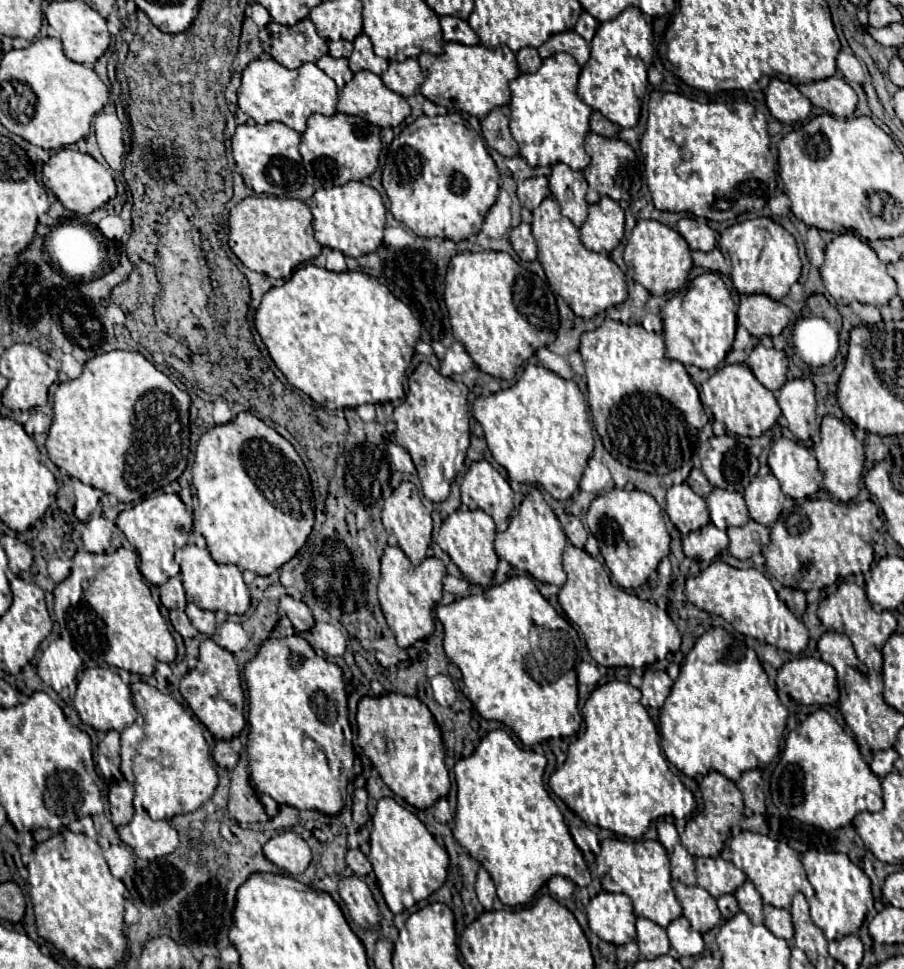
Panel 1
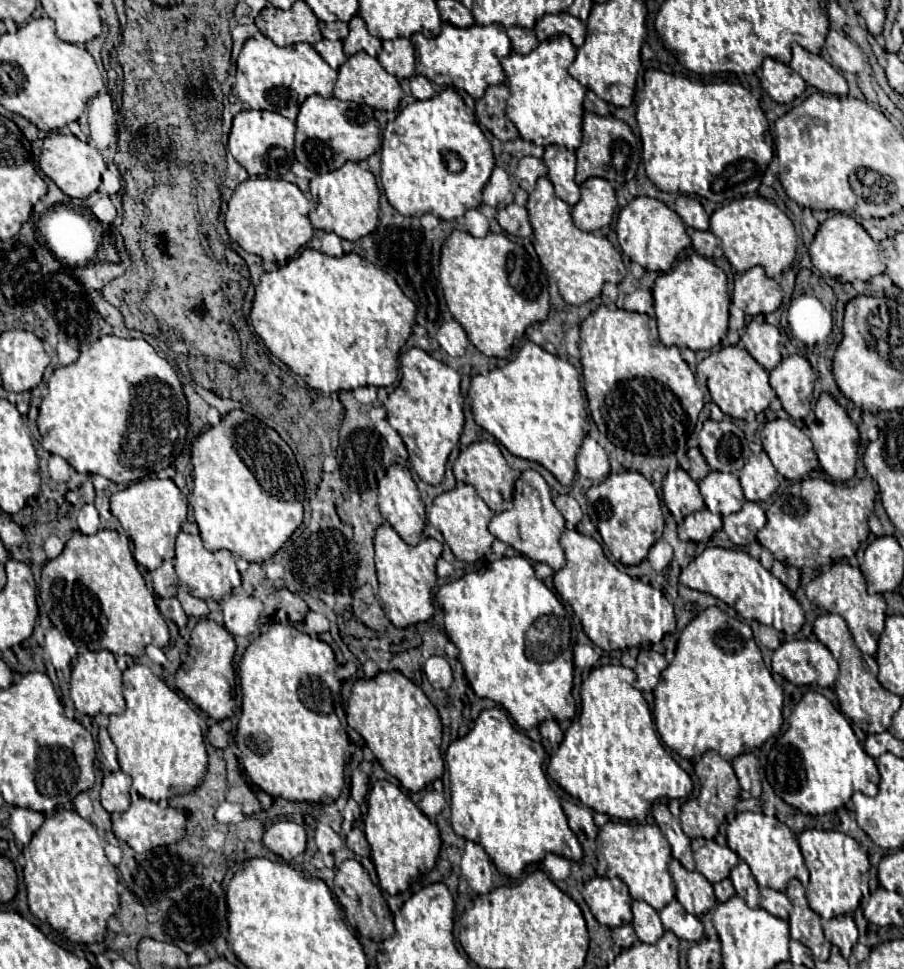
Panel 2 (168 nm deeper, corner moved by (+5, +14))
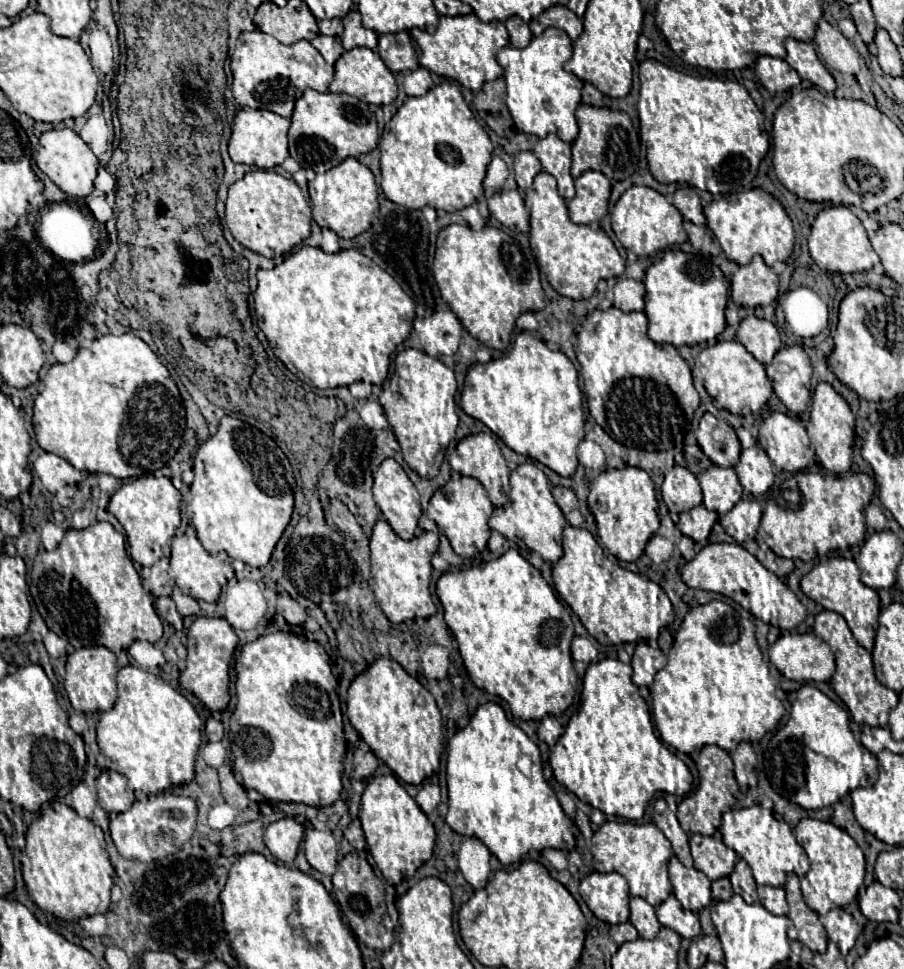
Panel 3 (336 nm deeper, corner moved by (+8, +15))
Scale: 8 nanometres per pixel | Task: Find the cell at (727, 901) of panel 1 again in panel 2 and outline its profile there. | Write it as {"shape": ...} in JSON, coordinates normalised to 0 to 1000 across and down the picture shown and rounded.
{"shape":[[[802,907],[802,909],[798,909],[798,911],[789,913],[789,915],[791,915],[791,926],[793,926],[795,932],[800,932],[800,930],[804,930],[804,928],[809,928],[813,924],[813,917],[811,917],[806,907]]]}

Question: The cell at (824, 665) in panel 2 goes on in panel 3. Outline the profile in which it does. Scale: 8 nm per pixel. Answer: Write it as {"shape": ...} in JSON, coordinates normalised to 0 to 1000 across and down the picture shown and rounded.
{"shape":[[[867,654],[852,667],[852,683],[881,704],[916,704],[923,698],[923,675],[903,654]]]}

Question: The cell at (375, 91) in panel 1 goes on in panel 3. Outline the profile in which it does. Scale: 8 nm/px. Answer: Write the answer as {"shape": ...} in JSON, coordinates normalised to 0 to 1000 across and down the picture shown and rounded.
{"shape":[[[389,50],[376,58],[369,66],[372,76],[365,87],[365,95],[369,97],[387,97],[405,107],[414,109],[429,109],[440,99],[440,89],[436,76],[427,70],[427,66],[420,62],[420,58],[409,50]]]}

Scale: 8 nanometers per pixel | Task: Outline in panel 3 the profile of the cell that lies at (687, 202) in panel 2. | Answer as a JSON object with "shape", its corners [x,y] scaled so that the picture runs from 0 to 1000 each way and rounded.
{"shape":[[[754,192],[746,198],[746,213],[752,217],[752,221],[768,229],[768,231],[781,231],[781,225],[777,221],[777,211],[774,211],[774,204],[770,200],[768,194],[763,192]]]}

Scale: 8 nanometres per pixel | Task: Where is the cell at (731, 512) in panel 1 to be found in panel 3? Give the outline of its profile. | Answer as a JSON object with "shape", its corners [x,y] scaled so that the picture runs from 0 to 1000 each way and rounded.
{"shape":[[[785,481],[783,487],[772,491],[772,495],[779,508],[779,522],[796,533],[808,528],[821,512],[821,502],[810,483]]]}

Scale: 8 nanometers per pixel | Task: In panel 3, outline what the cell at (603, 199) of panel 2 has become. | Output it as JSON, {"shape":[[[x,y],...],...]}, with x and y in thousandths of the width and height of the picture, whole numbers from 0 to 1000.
{"shape":[[[646,178],[637,184],[637,202],[628,208],[635,231],[659,231],[673,219],[675,188],[666,178]]]}

